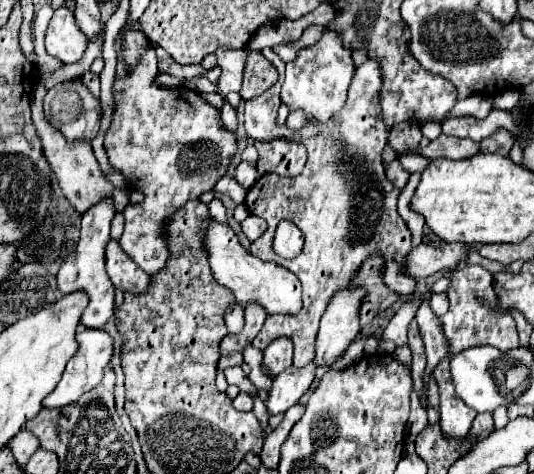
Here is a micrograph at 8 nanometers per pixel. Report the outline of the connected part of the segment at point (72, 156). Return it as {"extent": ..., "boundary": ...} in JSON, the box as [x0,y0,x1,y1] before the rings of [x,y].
{"extent":[31,82,129,214],"boundary":[[[39,82],[33,90],[33,98],[31,98],[31,112],[33,112],[33,126],[37,130],[37,136],[41,140],[41,146],[43,146],[43,154],[45,158],[49,160],[51,164],[51,170],[55,172],[57,180],[59,180],[59,186],[63,190],[63,194],[67,196],[67,200],[71,202],[71,206],[83,214],[87,210],[87,206],[93,206],[93,202],[99,202],[99,198],[103,198],[103,194],[113,194],[115,198],[115,208],[117,212],[123,212],[123,208],[127,206],[129,202],[129,192],[127,190],[117,190],[113,188],[105,176],[101,174],[99,170],[99,164],[93,156],[93,150],[91,150],[91,142],[87,140],[67,140],[57,128],[51,126],[51,122],[47,120],[45,112],[43,112],[43,98],[47,94],[47,88]]]}

